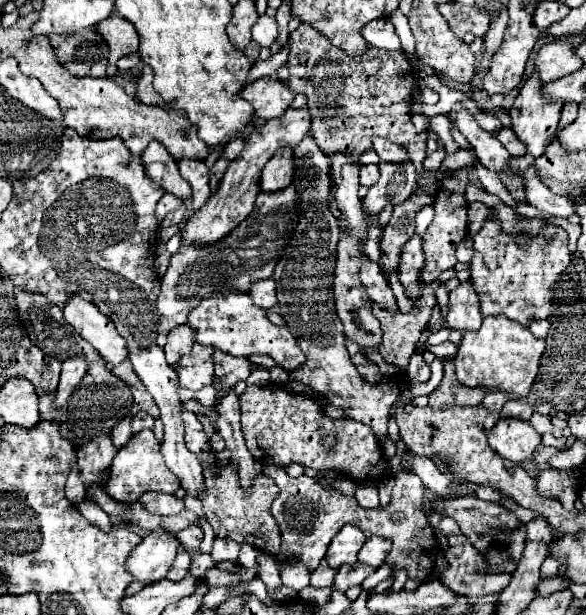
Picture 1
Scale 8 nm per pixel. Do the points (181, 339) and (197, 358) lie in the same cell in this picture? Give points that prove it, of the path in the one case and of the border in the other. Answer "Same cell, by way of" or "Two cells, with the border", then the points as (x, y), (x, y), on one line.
Two cells, with the border (177, 372), (179, 369), (179, 362), (181, 362), (181, 358), (185, 354), (190, 353), (190, 351), (193, 349), (195, 342)

